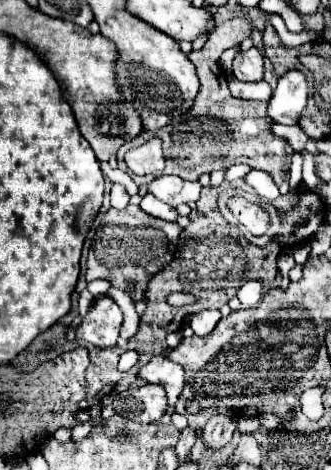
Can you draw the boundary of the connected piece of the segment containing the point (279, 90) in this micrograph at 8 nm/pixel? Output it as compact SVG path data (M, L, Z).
M291 68L279 78L279 84L269 100L267 114L277 124L297 124L301 112L307 106L307 98L309 98L307 76L301 70Z

